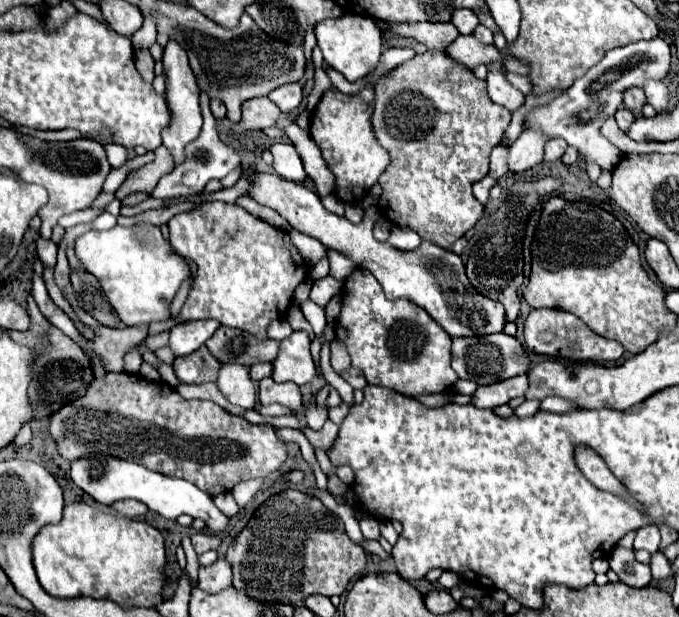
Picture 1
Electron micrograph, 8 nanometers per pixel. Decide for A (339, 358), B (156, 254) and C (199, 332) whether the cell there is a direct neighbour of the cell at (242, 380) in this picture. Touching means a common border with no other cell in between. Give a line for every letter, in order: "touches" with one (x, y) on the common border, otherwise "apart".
A: apart
B: apart
C: apart

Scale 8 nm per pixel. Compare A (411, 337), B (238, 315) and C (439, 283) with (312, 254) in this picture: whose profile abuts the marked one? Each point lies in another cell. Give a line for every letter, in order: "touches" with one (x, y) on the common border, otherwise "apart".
A: apart
B: touches (297, 248)
C: touches (311, 237)

